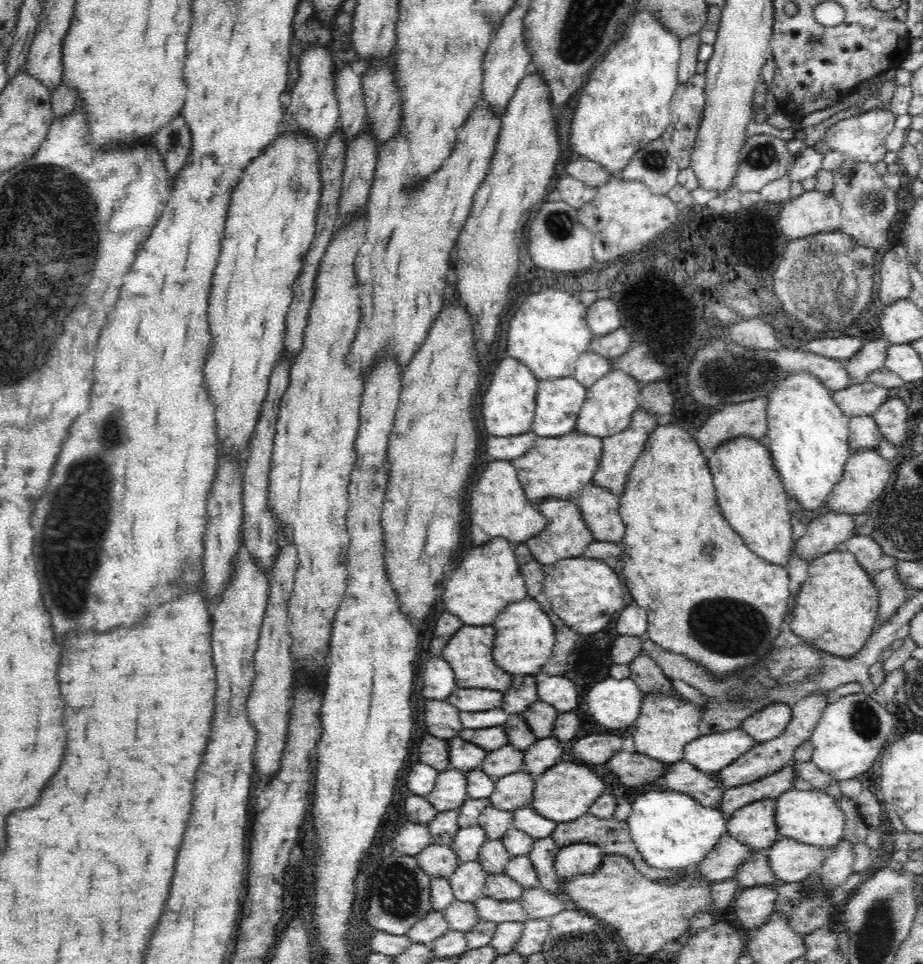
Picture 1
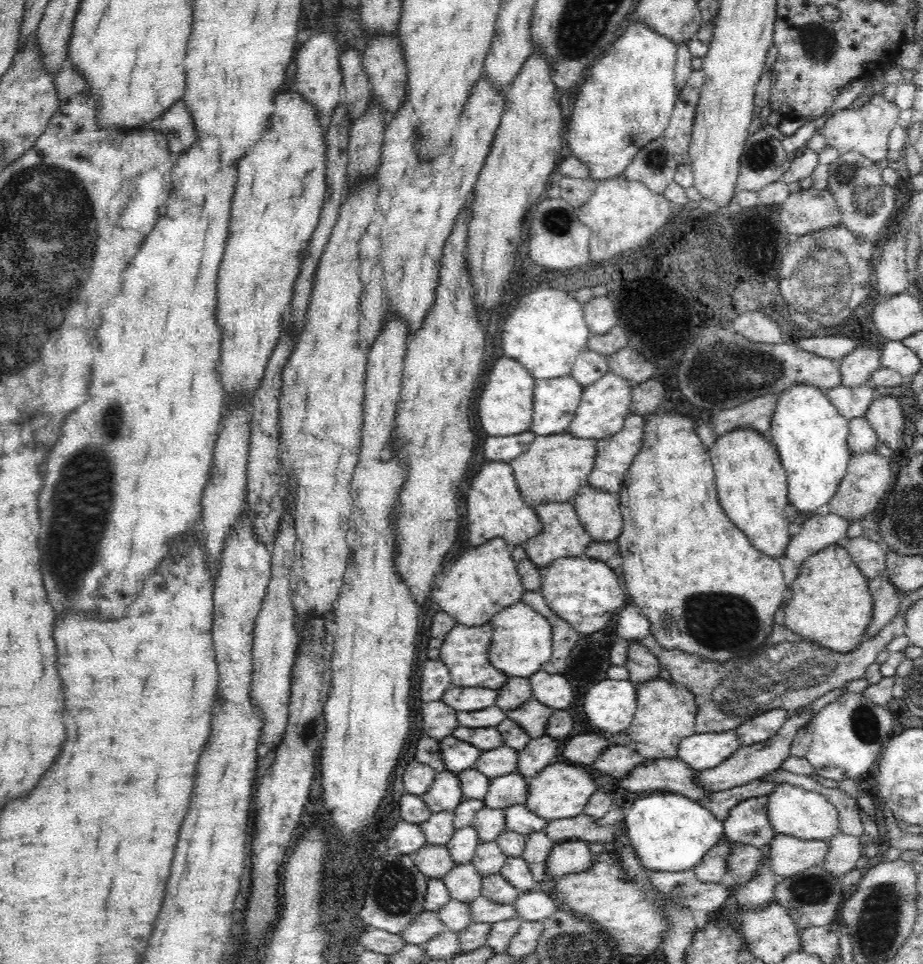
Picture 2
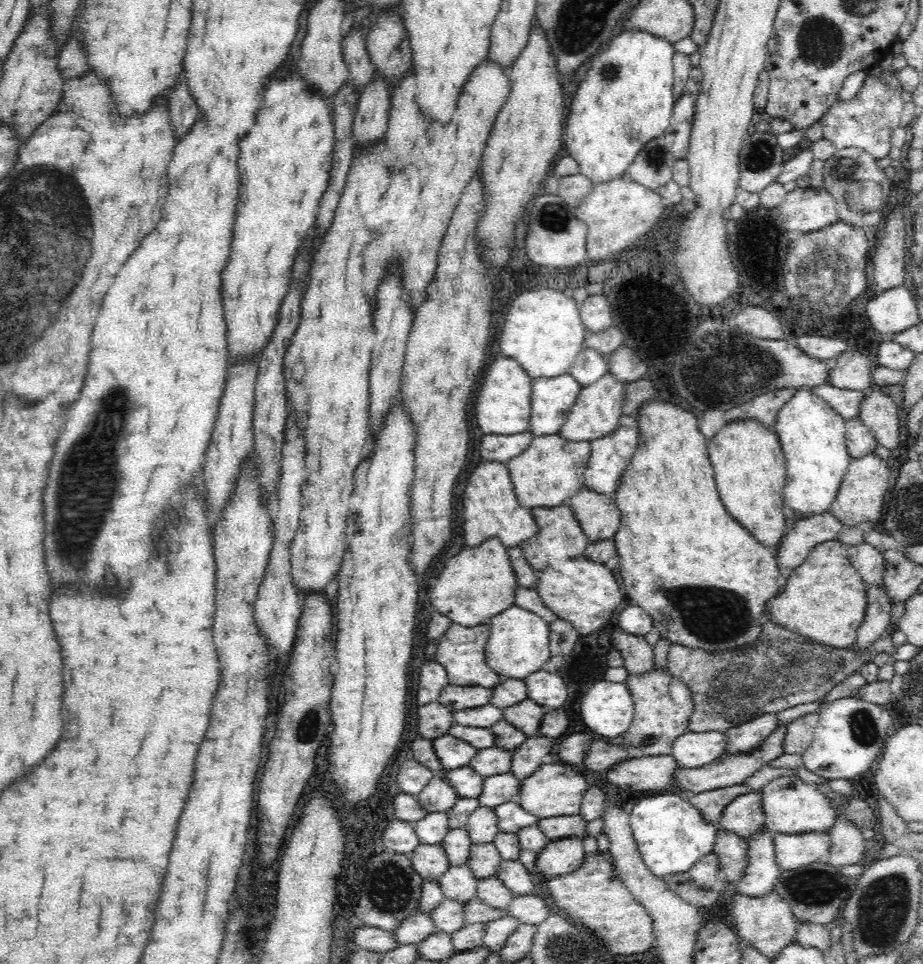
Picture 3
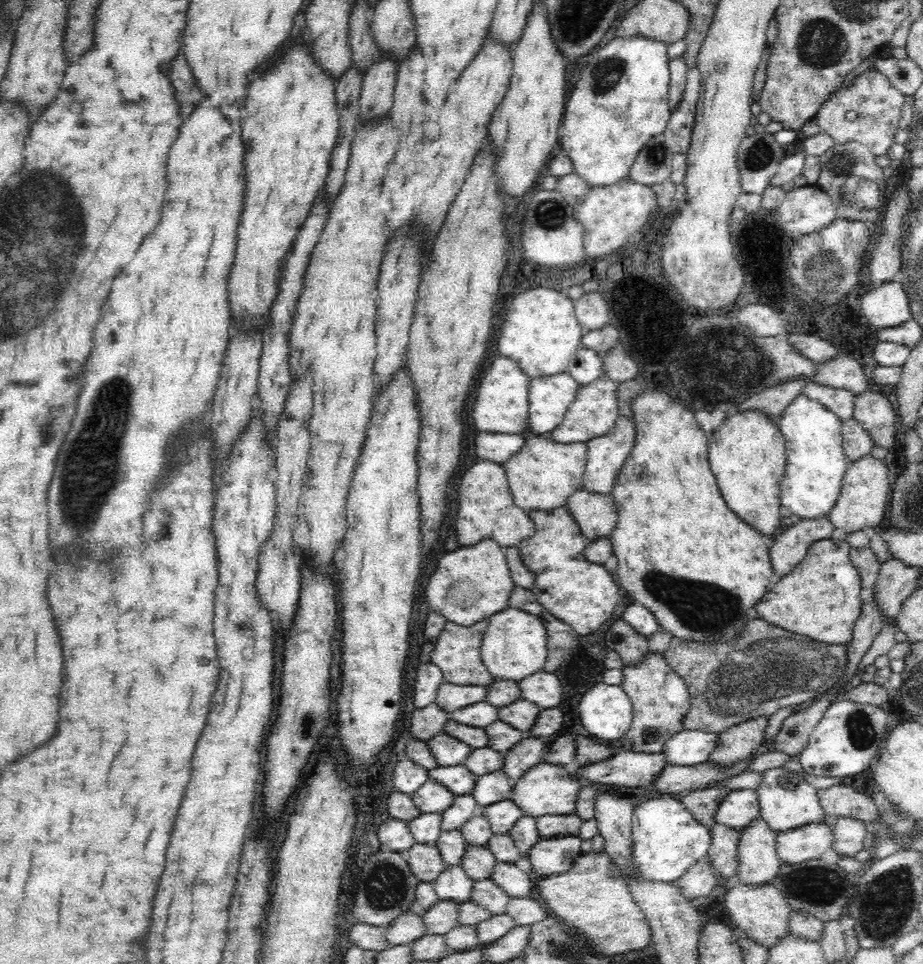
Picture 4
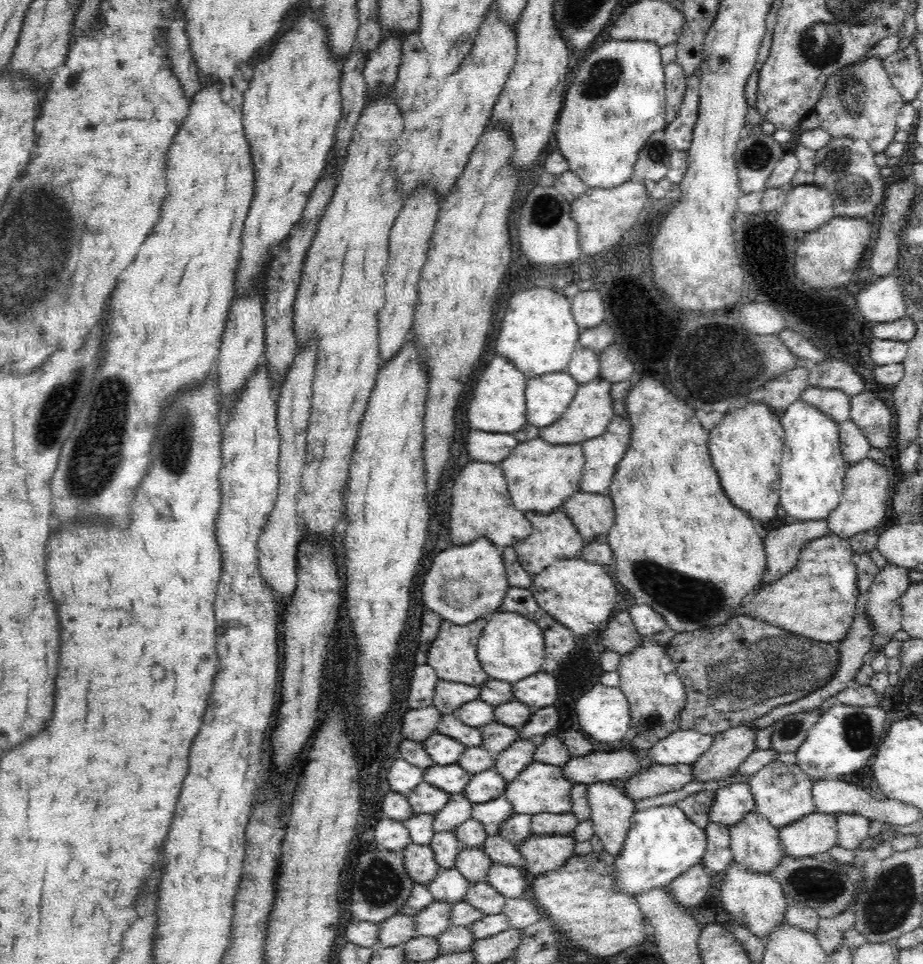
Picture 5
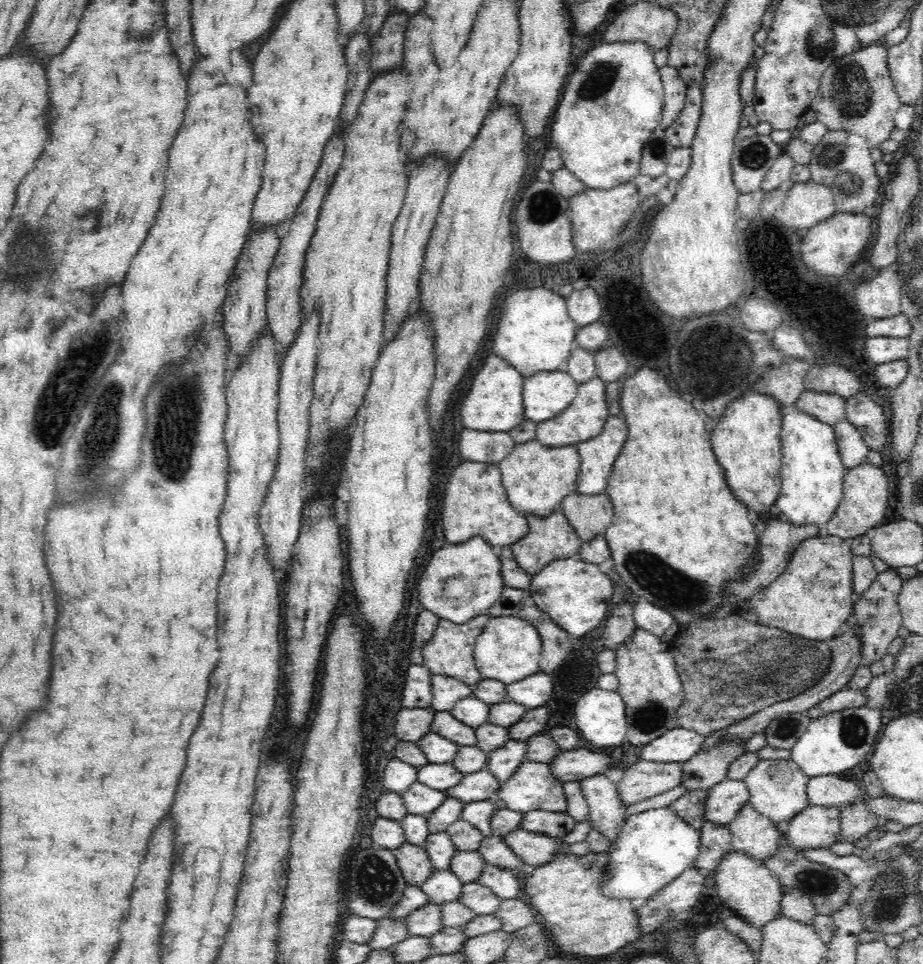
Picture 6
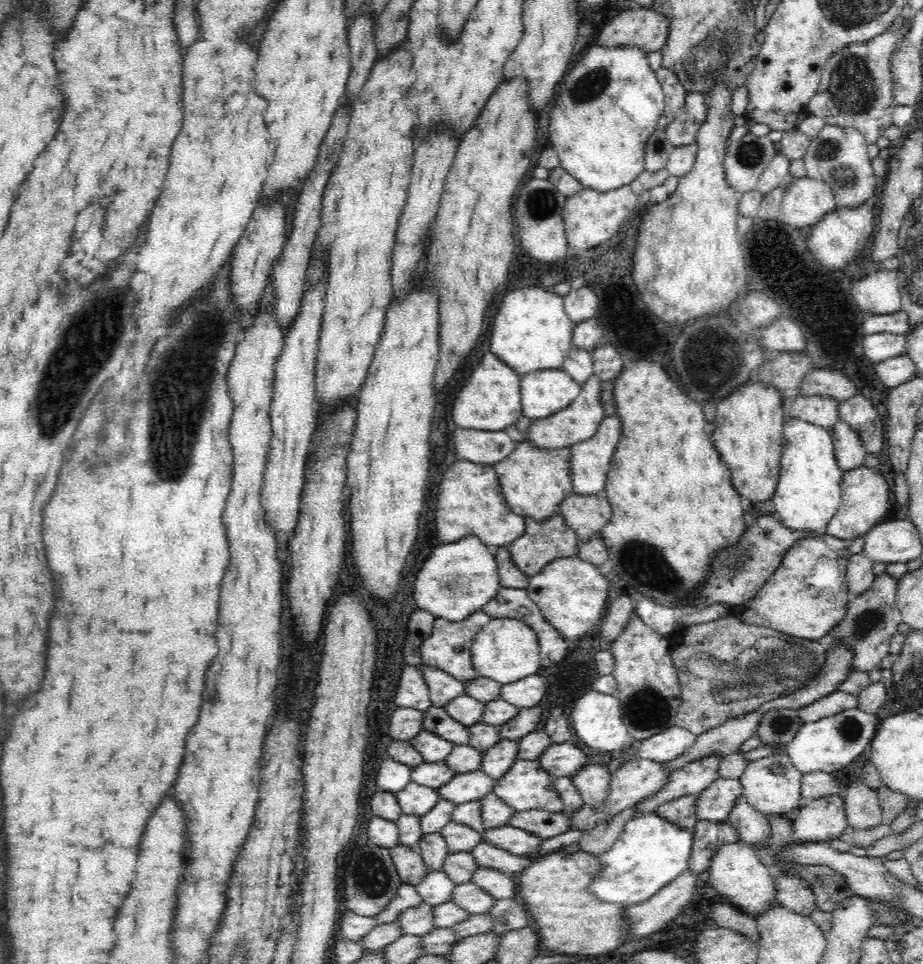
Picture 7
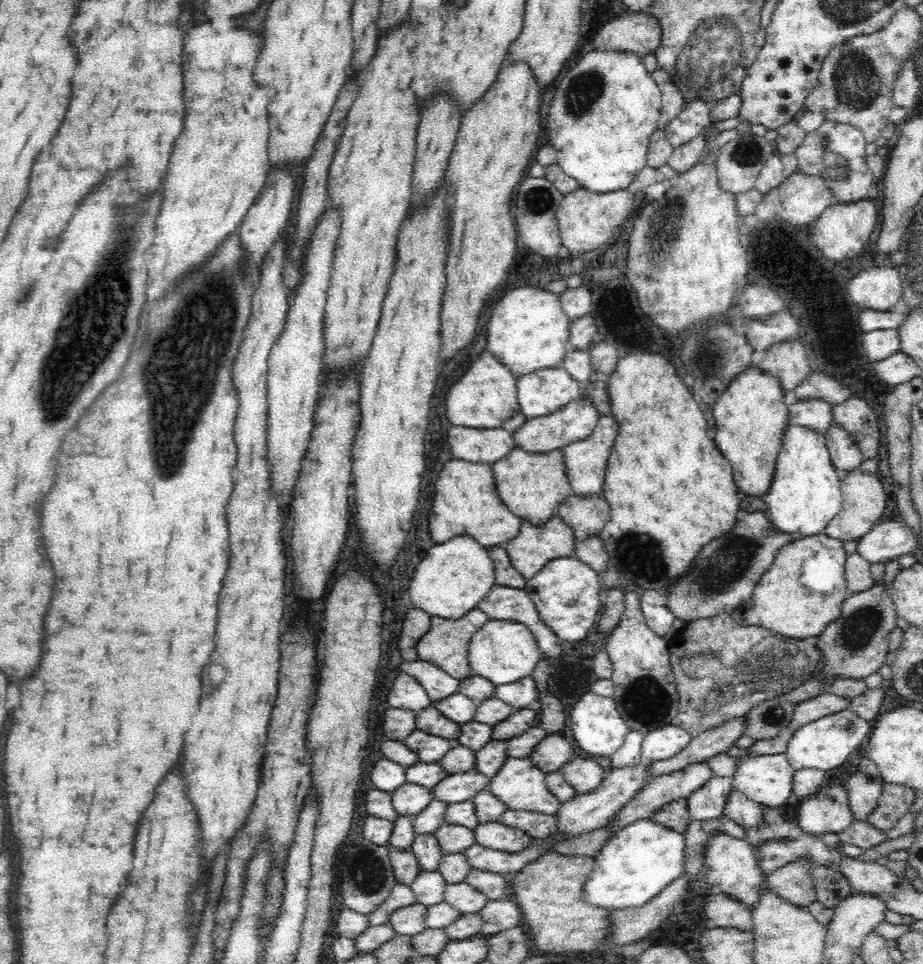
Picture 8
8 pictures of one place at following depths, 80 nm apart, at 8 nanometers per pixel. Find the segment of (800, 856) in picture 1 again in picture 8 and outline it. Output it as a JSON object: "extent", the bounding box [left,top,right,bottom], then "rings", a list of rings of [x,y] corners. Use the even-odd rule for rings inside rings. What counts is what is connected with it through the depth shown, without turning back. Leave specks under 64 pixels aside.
{"extent":[798,780,855,835],"rings":[[[838,780],[802,801],[798,825],[807,835],[842,832],[855,819],[848,802],[848,791]]]}

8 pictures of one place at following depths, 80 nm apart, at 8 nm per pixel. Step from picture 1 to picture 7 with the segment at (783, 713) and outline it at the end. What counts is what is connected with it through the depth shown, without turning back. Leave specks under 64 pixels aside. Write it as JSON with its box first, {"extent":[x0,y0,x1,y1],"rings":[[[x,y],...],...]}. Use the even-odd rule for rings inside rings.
{"extent":[636,754,723,815],"rings":[[[712,754],[687,762],[682,768],[672,770],[672,778],[657,794],[636,804],[636,815],[655,812],[662,804],[682,796],[698,795],[719,776],[719,762],[723,756]]]}

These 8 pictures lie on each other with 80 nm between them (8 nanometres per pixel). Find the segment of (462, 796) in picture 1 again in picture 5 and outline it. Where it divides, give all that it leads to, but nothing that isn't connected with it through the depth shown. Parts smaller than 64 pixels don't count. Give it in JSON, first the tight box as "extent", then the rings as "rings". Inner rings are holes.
{"extent":[406,780,451,814],"rings":[[[422,780],[406,794],[406,797],[415,814],[434,814],[448,804],[450,795],[451,793],[444,792]]]}

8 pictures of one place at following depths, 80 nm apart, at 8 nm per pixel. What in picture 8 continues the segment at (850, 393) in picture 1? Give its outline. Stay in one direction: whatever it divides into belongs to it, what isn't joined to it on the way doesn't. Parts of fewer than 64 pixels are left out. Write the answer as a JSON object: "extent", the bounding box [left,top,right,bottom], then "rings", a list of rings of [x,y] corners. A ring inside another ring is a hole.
{"extent":[787,399,833,433],"rings":[[[805,399],[791,400],[787,406],[789,425],[802,425],[825,433],[833,424],[832,405],[826,401]]]}

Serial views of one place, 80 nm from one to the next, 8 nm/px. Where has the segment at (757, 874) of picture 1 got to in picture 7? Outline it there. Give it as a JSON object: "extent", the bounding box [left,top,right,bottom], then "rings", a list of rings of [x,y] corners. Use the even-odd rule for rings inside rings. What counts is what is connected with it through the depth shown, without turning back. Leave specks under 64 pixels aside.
{"extent":[689,819,739,875],"rings":[[[698,819],[692,832],[694,848],[689,860],[689,870],[696,875],[709,870],[714,852],[718,852],[718,848],[739,840],[738,832],[727,821],[709,822]]]}

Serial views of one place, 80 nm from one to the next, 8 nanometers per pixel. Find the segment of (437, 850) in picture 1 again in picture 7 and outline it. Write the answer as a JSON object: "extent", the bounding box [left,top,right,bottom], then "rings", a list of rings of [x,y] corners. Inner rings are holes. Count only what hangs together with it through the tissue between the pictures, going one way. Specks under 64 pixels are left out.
{"extent":[390,845,430,887],"rings":[[[397,845],[390,849],[393,864],[398,872],[398,877],[402,883],[416,887],[424,880],[424,876],[430,871],[424,865],[424,859],[416,847],[406,847]]]}

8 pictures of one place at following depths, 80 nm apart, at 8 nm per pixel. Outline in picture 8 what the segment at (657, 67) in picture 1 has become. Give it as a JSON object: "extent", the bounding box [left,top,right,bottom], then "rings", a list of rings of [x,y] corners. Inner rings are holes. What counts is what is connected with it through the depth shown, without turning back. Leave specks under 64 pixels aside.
{"extent":[546,49,661,194],"rings":[[[592,49],[586,53],[574,68],[566,71],[566,75],[560,79],[555,88],[556,93],[548,108],[548,124],[546,124],[546,132],[548,134],[548,144],[554,147],[557,152],[557,162],[560,168],[572,178],[577,180],[579,188],[597,192],[602,194],[605,192],[614,192],[616,190],[624,190],[636,178],[636,175],[647,165],[647,154],[649,148],[650,137],[657,129],[657,123],[661,115],[661,92],[657,81],[653,79],[651,73],[646,70],[643,63],[643,57],[634,52],[598,52]]]}

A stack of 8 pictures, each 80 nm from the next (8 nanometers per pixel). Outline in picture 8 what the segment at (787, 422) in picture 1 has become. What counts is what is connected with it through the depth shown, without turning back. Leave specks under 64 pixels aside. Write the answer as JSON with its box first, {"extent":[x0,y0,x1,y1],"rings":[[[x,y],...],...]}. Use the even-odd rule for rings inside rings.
{"extent":[762,425,842,540],"rings":[[[788,425],[783,436],[783,443],[776,459],[776,472],[770,486],[770,492],[762,498],[768,510],[767,519],[778,532],[794,534],[793,540],[799,536],[825,534],[825,528],[830,520],[840,512],[842,504],[841,481],[836,474],[836,468],[829,457],[825,433],[802,425]]]}

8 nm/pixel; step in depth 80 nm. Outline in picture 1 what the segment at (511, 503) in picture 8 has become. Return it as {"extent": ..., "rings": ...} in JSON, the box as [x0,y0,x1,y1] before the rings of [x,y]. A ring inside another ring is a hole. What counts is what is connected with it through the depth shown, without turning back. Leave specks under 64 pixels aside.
{"extent":[512,430,602,504],"rings":[[[576,430],[568,435],[554,438],[536,437],[534,448],[526,452],[526,456],[512,460],[518,468],[518,476],[525,496],[537,504],[547,497],[561,497],[562,500],[574,500],[577,494],[586,486],[592,484],[594,472],[602,458],[602,439],[588,436]]]}

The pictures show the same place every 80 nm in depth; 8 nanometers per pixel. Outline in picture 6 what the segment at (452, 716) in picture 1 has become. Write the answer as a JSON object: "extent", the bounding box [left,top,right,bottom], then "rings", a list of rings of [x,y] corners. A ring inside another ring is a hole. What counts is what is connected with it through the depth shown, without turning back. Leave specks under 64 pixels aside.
{"extent":[394,708,436,742],"rings":[[[404,708],[396,715],[394,734],[406,742],[417,742],[427,732],[431,731],[432,719],[436,709],[430,708]]]}

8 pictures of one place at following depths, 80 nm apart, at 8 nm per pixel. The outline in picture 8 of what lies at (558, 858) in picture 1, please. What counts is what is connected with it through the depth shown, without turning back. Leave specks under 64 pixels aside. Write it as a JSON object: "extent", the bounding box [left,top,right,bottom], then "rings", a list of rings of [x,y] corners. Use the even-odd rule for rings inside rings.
{"extent":[472,822,533,854],"rings":[[[498,822],[479,823],[472,829],[472,833],[476,837],[476,844],[491,850],[516,854],[532,846],[533,838],[526,835],[523,830]]]}

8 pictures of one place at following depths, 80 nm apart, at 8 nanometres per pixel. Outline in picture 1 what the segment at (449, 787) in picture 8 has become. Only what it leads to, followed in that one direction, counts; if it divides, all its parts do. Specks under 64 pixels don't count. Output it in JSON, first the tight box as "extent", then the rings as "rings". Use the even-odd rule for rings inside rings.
{"extent":[489,770,534,812],"rings":[[[524,770],[497,779],[489,799],[493,808],[514,812],[514,810],[518,808],[530,807],[533,799],[533,792],[534,777]]]}

